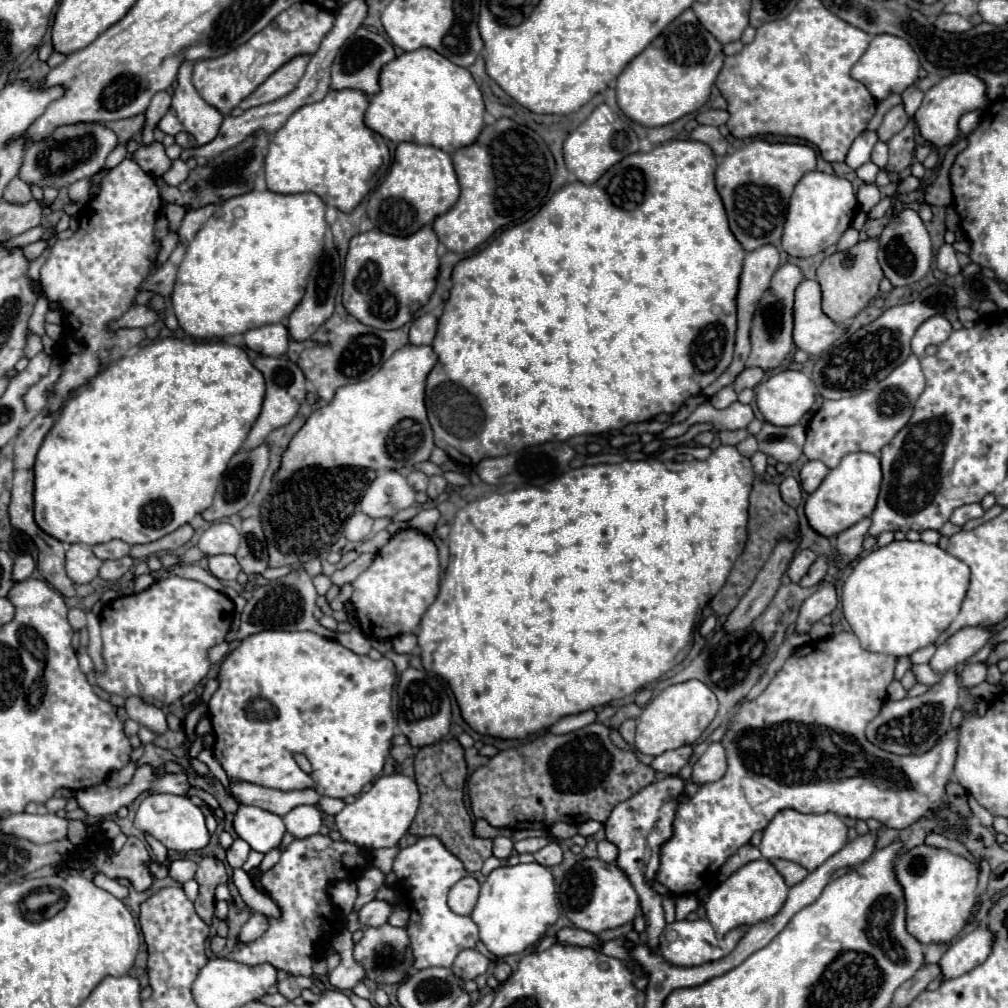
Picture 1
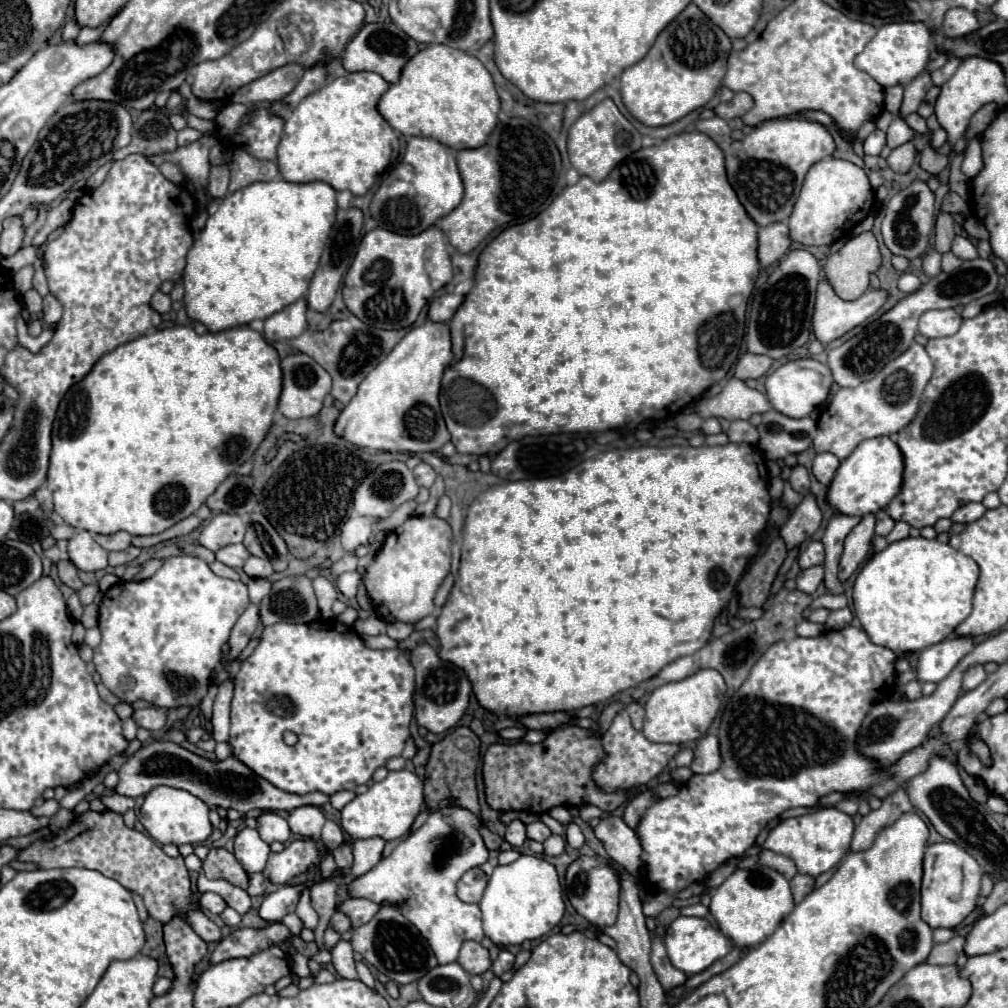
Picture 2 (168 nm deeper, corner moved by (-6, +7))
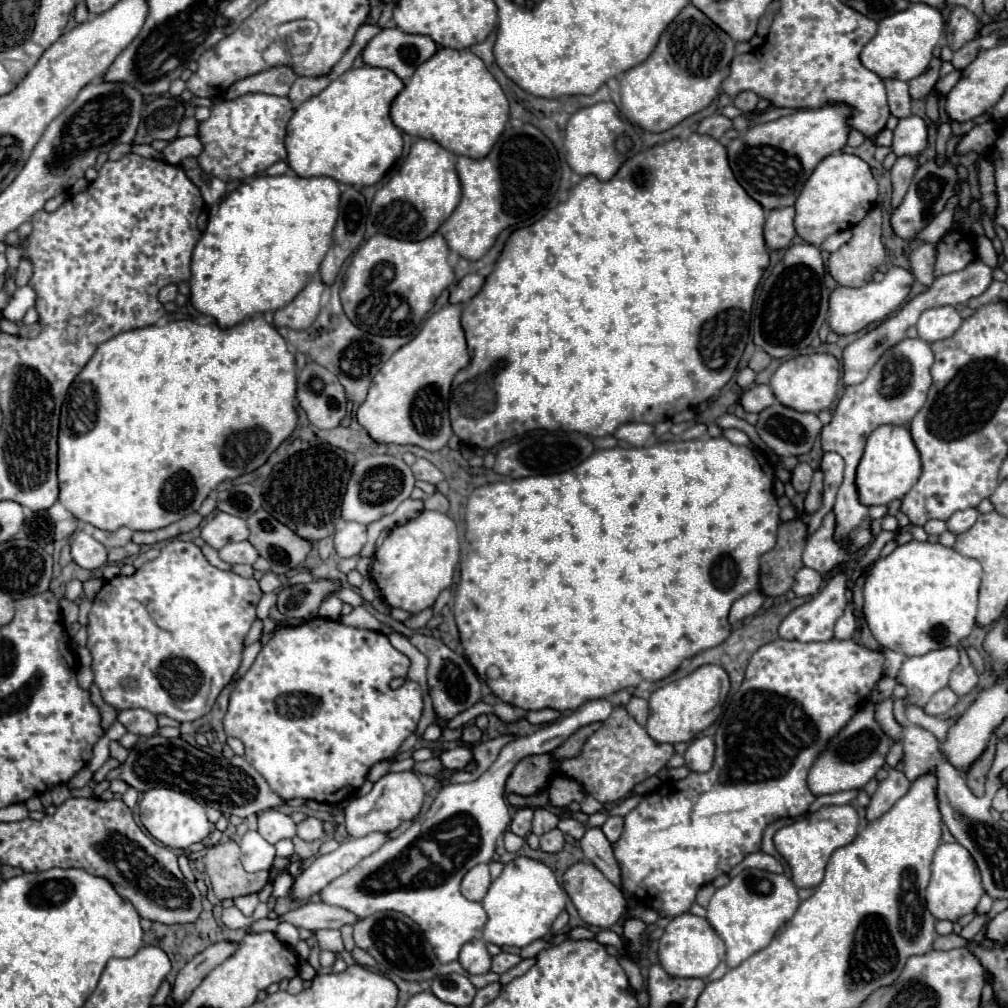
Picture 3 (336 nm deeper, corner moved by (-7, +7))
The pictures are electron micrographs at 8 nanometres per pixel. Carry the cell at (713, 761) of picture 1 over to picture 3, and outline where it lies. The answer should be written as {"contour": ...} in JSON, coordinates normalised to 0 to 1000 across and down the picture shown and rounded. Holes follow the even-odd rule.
{"contour":[[[690,731],[683,739],[679,753],[681,753],[681,761],[685,765],[692,765],[692,767],[702,765],[708,755],[708,733],[706,731]]]}

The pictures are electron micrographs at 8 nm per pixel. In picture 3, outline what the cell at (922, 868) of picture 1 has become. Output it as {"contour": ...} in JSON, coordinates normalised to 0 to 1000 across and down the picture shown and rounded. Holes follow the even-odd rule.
{"contour":[[[935,836],[927,846],[923,864],[925,864],[925,870],[923,870],[923,876],[919,882],[919,896],[921,896],[923,906],[929,912],[950,914],[954,908],[966,906],[976,882],[972,876],[972,866],[970,866],[968,854],[952,836]]]}

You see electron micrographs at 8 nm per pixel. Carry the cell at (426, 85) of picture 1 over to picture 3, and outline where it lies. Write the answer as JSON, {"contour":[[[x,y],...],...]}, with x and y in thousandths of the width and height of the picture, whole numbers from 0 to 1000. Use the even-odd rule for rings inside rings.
{"contour":[[[437,47],[423,63],[419,63],[409,78],[403,82],[399,92],[391,98],[387,116],[395,128],[409,136],[417,138],[429,138],[437,142],[440,148],[448,150],[450,154],[462,154],[468,158],[478,158],[486,152],[488,144],[494,140],[496,132],[500,130],[500,124],[504,120],[506,104],[504,98],[494,84],[494,80],[488,76],[488,72],[482,68],[480,61],[470,55],[464,49],[452,51],[452,49],[442,49]]]}

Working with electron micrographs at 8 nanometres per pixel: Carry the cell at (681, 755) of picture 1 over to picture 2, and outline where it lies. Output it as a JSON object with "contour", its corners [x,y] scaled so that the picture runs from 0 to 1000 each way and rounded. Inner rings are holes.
{"contour":[[[620,703],[612,707],[604,725],[598,727],[598,741],[600,741],[602,751],[588,765],[588,773],[592,775],[592,779],[596,779],[598,785],[628,783],[628,781],[638,781],[638,779],[646,777],[646,773],[654,771],[654,767],[660,763],[662,755],[668,753],[676,743],[674,739],[656,739],[656,737],[642,735],[636,725],[630,725],[626,721],[626,715],[624,715],[624,709]]]}

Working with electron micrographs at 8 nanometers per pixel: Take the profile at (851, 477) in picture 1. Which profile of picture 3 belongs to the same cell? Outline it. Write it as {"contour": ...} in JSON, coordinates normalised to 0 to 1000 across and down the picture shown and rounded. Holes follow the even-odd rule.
{"contour":[[[873,422],[873,424],[861,434],[861,439],[859,439],[855,457],[853,457],[851,467],[849,467],[849,481],[851,481],[853,497],[855,497],[857,501],[881,501],[881,499],[885,499],[887,495],[895,495],[895,493],[903,487],[903,483],[911,477],[913,469],[915,469],[913,449],[911,449],[909,441],[907,441],[903,424],[901,424],[901,422]]]}

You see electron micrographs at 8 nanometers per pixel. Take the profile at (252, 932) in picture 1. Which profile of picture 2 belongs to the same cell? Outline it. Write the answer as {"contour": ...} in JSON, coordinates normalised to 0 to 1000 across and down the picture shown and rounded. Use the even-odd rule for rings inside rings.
{"contour":[[[279,878],[273,886],[263,888],[257,910],[261,914],[279,914],[285,906],[291,906],[297,894],[299,880],[301,878]]]}

